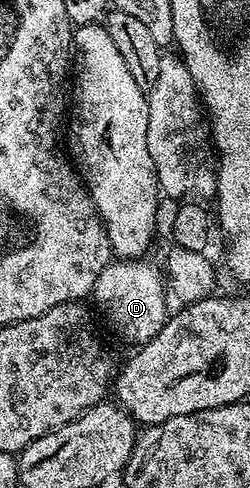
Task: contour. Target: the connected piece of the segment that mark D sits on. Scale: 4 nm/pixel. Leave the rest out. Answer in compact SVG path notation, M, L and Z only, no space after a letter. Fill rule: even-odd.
M147 259L114 260L103 268L93 288L93 301L107 320L124 336L143 344L160 332L168 317L166 282L163 273Z

